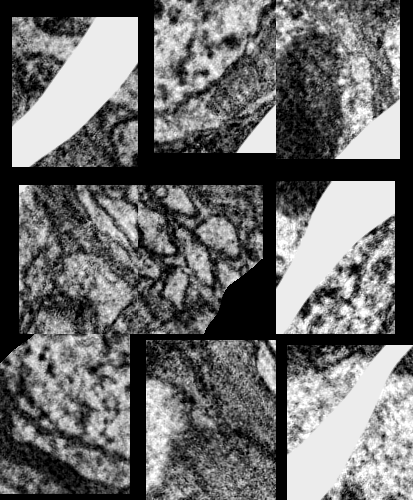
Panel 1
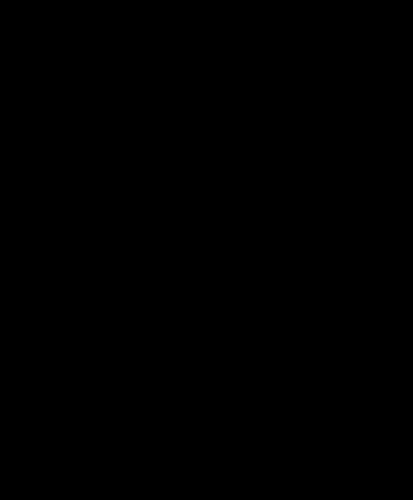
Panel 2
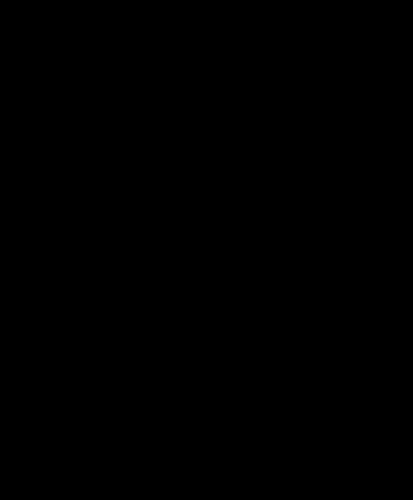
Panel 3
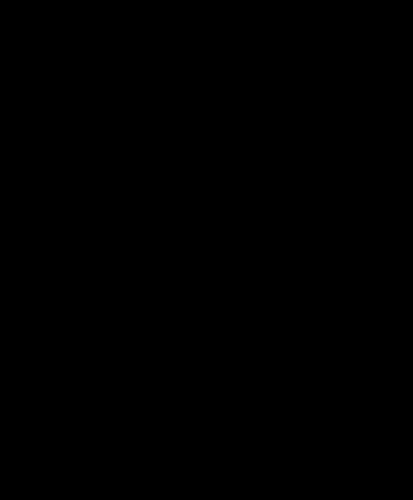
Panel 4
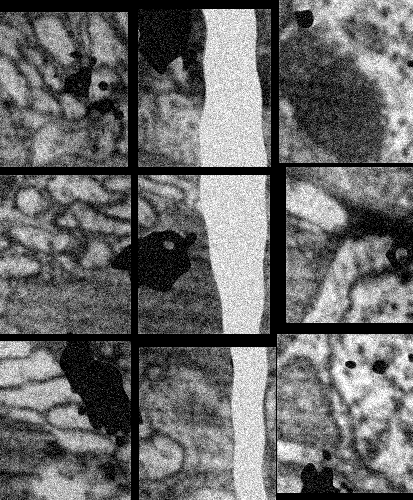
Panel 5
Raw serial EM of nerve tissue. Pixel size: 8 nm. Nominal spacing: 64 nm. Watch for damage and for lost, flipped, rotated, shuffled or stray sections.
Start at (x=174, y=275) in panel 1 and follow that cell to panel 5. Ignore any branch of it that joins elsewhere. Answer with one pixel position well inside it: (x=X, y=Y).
(x=28, y=199)

